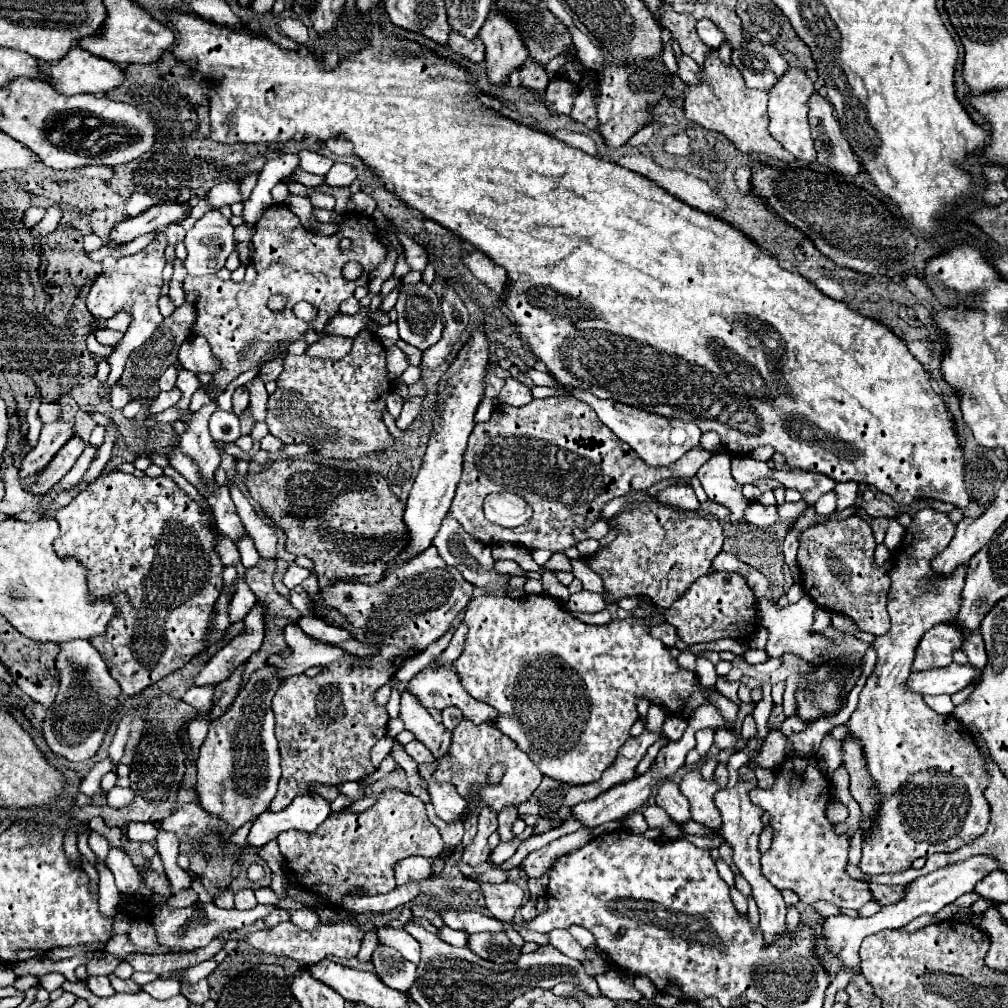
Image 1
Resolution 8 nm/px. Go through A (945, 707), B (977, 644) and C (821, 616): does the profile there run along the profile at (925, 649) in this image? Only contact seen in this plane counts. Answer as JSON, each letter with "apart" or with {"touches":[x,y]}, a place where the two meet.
{"A":"apart","B":{"touches":[964,641]},"C":"apart"}

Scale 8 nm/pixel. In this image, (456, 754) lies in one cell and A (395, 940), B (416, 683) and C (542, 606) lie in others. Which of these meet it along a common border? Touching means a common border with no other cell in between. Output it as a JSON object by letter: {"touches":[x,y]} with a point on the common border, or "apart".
{"A":"apart","B":{"touches":[476,723]},"C":{"touches":[519,748]}}

